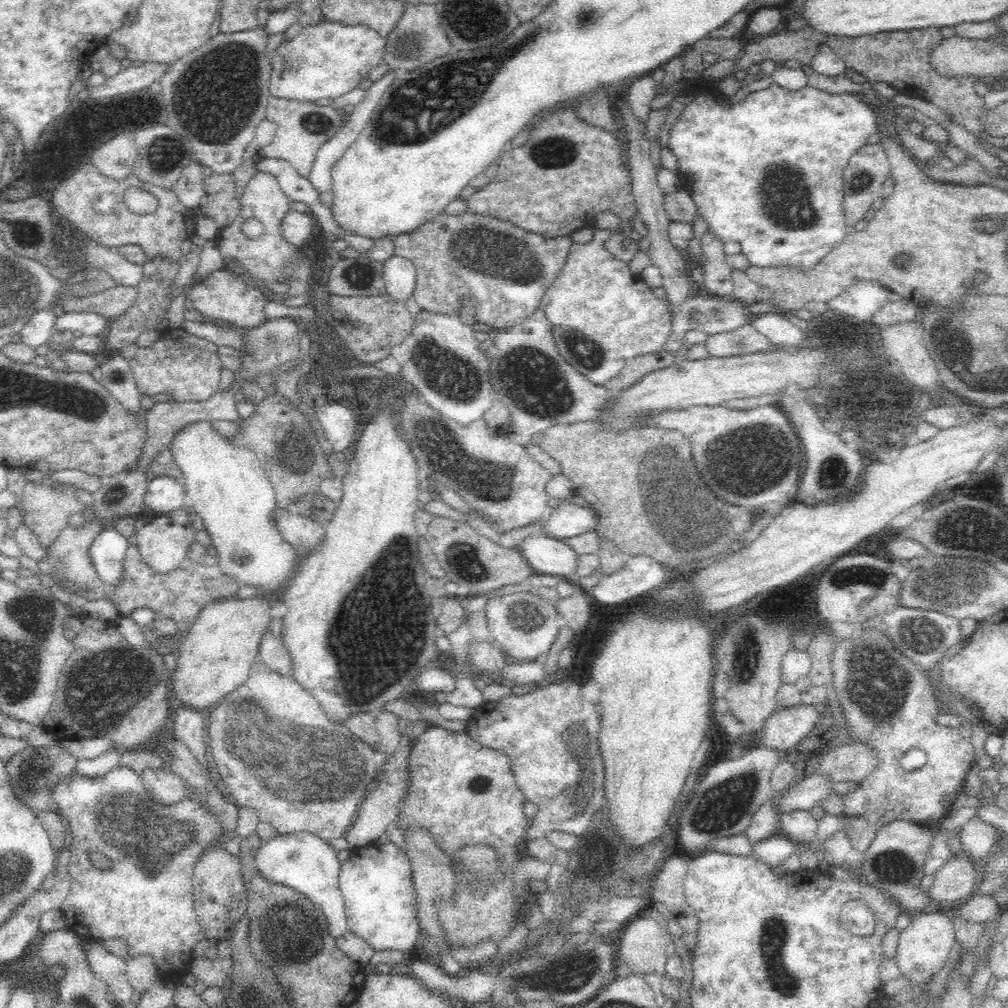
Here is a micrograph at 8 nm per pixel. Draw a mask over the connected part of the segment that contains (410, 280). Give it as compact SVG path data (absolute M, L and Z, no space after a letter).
M392 256L390 260L384 262L384 282L386 282L386 294L394 302L406 302L408 298L414 298L416 290L416 276L418 270L412 266L410 260Z

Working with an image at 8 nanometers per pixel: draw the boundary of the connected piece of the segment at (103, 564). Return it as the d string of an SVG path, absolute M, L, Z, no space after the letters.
M106 528L92 544L90 556L94 560L96 572L104 582L104 588L110 588L122 580L122 558L126 554L128 540L120 536L114 528Z

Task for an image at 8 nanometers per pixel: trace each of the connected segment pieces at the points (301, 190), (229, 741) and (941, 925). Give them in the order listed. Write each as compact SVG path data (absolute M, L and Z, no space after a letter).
M264 158L260 164L256 164L258 170L266 170L270 174L274 174L284 190L284 194L292 200L292 202L304 202L310 206L312 216L314 220L318 220L318 224L322 228L328 228L328 230L322 230L322 232L332 232L336 238L340 240L346 240L348 246L352 246L354 250L358 252L368 252L372 246L374 246L374 240L368 240L368 238L360 238L360 236L352 236L352 234L344 234L340 228L336 228L336 224L332 222L332 212L328 206L324 206L320 202L320 192L314 188L314 184L308 180L308 178L302 178L296 168L292 164L288 164L286 160L282 158Z
M260 660L250 666L248 680L206 714L206 742L222 780L228 784L230 800L238 808L256 810L260 822L272 824L278 834L310 832L324 842L344 838L352 828L364 794L380 768L376 754L350 734L348 726L328 722L308 692Z
M932 912L932 914L920 914L914 916L910 922L910 928L900 932L900 942L896 950L896 964L904 972L908 980L912 980L916 986L932 982L932 976L936 976L948 962L948 954L954 946L956 930L952 924L952 916L944 912Z

